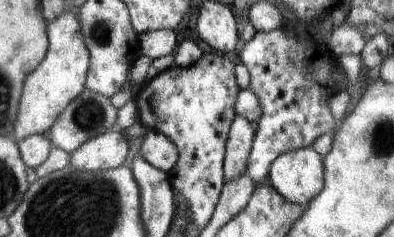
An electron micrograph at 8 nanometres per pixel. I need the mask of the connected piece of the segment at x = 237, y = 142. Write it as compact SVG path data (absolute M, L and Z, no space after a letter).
M236 115L230 126L222 171L225 184L246 174L248 156L254 139L254 129L247 119Z

